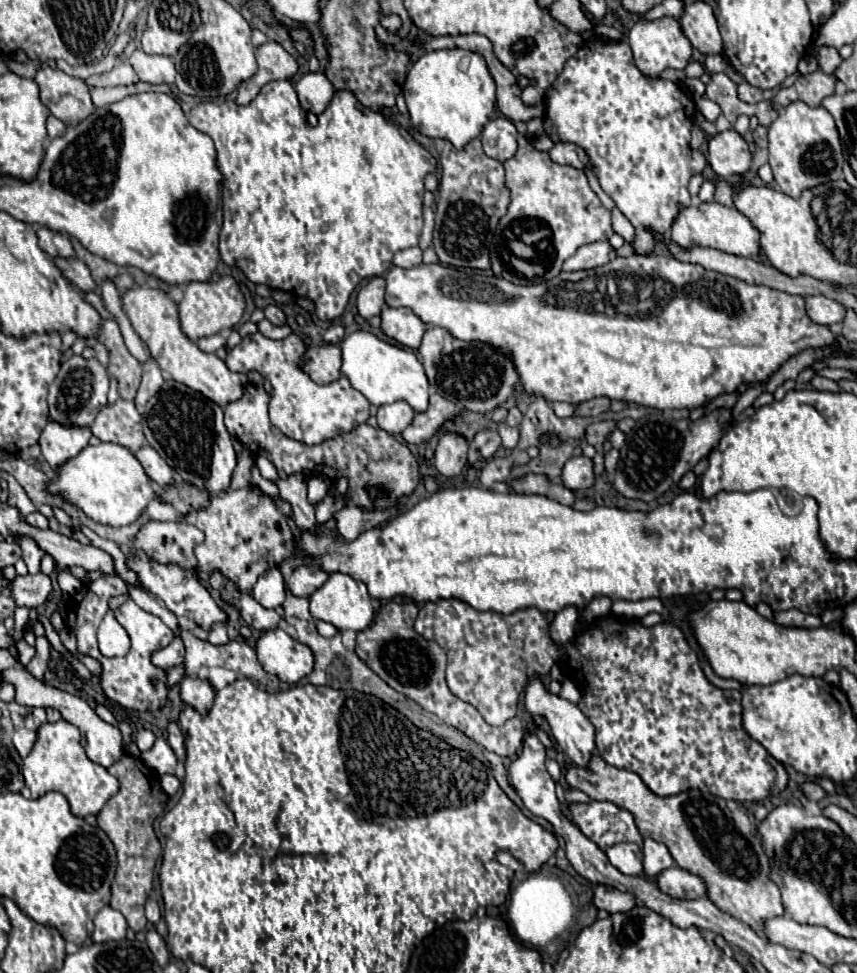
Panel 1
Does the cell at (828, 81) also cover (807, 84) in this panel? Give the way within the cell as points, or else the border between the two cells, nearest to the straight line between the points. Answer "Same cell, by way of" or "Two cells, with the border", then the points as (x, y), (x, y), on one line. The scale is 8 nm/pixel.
Same cell, by way of (818, 78)

